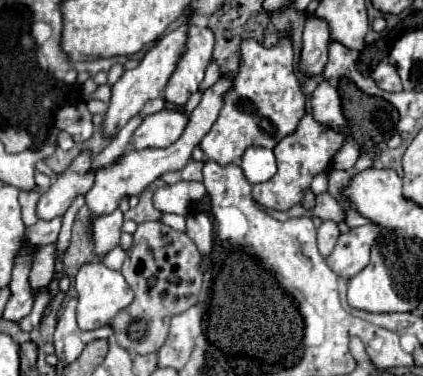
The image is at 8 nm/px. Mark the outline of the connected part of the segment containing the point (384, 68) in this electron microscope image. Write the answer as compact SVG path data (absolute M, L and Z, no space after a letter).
M381 61L371 77L375 79L377 87L381 87L383 91L401 91L403 89L401 79L397 75L397 69L387 61Z

